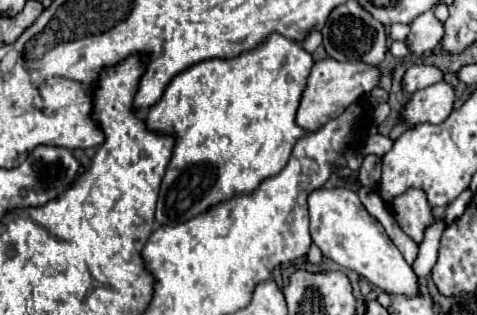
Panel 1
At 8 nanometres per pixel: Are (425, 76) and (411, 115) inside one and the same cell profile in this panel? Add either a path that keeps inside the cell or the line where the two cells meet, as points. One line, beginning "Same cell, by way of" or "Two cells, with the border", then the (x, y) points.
Two cells, with the border (410, 95), (412, 95), (412, 93), (415, 93), (417, 90), (423, 90), (423, 88), (428, 88), (433, 84), (437, 84), (437, 82), (443, 81)

